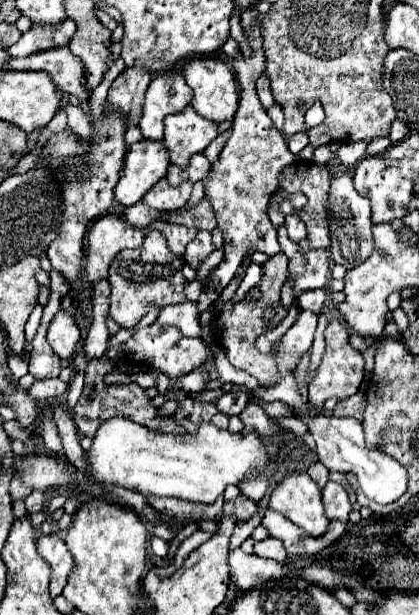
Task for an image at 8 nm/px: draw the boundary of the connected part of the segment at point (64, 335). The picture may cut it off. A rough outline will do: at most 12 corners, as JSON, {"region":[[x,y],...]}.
{"region":[[66,310],[48,328],[48,344],[60,360],[76,354],[80,328]]}

